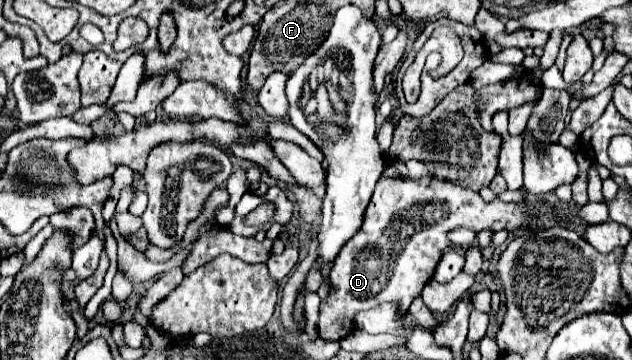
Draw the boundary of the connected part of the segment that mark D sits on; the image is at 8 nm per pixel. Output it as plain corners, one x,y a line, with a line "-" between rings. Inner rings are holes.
388,179
376,183
372,203
364,211
364,227
342,247
330,273
330,293
320,303
318,335
326,341
340,341
354,329
354,315
362,309
372,309
378,303
396,301
408,309
412,299
434,275
434,269
452,245
448,233
458,227
468,227
474,233
484,229
520,229
522,225
538,223
544,229
568,225
566,215
550,203
504,203
494,199
484,203
476,191
438,179

